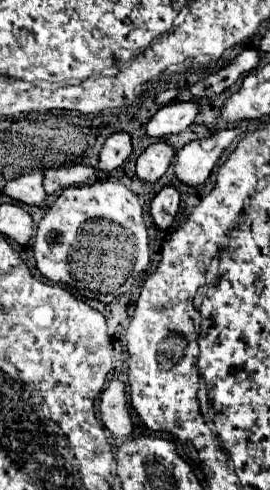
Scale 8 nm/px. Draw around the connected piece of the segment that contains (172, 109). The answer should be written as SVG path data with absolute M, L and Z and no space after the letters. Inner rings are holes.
M193 101L187 103L169 103L163 105L147 123L145 133L153 139L165 139L169 135L185 131L197 117L199 105Z

